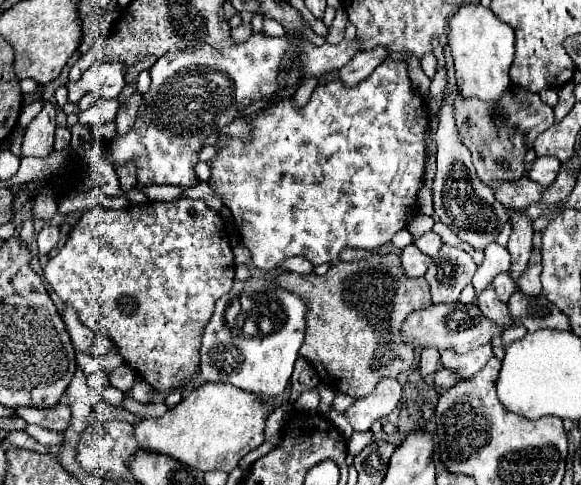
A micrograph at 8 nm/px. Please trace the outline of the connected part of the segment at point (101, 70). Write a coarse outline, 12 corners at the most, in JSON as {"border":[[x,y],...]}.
{"border":[[118,62],[94,64],[68,84],[68,102],[84,92],[118,98],[124,70]]}

